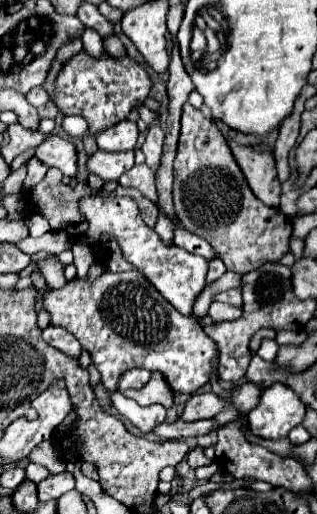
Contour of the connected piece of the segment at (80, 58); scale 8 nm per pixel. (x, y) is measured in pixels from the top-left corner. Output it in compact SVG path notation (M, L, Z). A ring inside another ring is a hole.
M81 51L59 71L51 99L65 115L85 117L89 121L89 131L97 133L115 125L117 121L127 119L131 109L137 107L149 95L149 91L151 81L147 73L131 57L113 59L105 53L101 59L93 59L91 55Z

